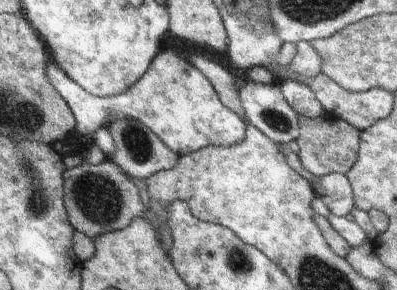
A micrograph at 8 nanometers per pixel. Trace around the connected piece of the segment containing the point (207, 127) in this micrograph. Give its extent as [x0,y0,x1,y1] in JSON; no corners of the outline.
[46,41,248,156]

